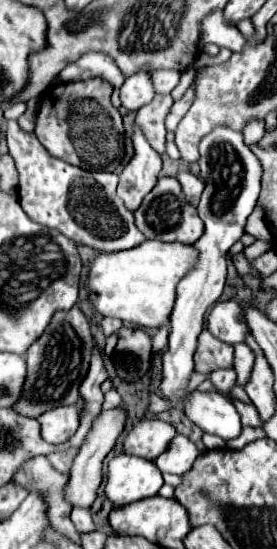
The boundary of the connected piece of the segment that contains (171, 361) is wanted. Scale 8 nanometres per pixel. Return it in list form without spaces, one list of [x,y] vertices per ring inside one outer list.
[[[215,128],[207,134],[201,144],[201,178],[205,180],[205,190],[201,202],[197,206],[199,218],[205,222],[203,236],[193,244],[197,250],[197,264],[193,270],[177,284],[177,298],[171,310],[169,322],[169,348],[163,354],[163,382],[161,394],[167,400],[173,400],[177,406],[175,410],[185,412],[185,400],[191,394],[189,380],[195,372],[193,368],[193,352],[197,346],[197,336],[203,330],[203,316],[205,310],[211,308],[225,286],[227,276],[227,252],[229,248],[241,238],[245,222],[253,212],[257,198],[259,198],[259,178],[261,178],[261,164],[255,154],[243,144],[243,134],[231,128]]]

